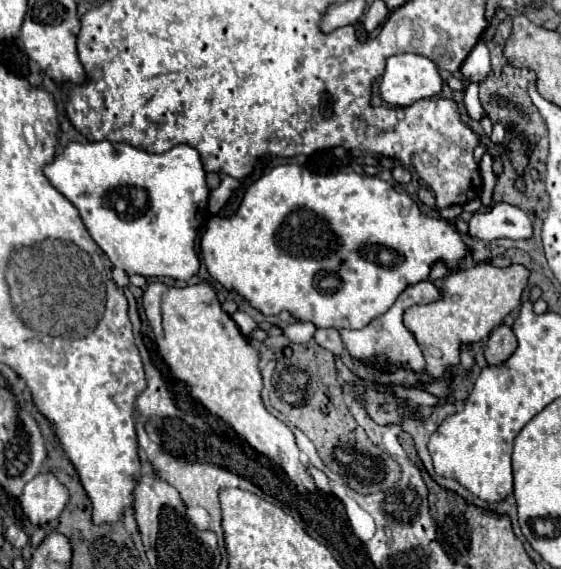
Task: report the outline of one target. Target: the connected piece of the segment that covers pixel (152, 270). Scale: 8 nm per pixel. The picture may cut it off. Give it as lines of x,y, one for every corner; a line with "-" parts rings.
72,141
72,143
68,143
64,147
64,151
60,155
56,155
50,163
44,165
44,175
80,211
80,217
82,217
88,233
98,243
98,247
108,255
108,259
112,261
114,267
124,269
128,275
138,273
138,275
144,275
144,277
172,277
172,279
180,279
180,281
188,281
192,275
198,273
200,257
196,253
196,237
198,237
198,227
208,217
208,195
210,195
210,189
206,187
206,171
204,171
200,153
194,147
190,147
190,145
176,145
176,147
172,147
166,153
150,153
146,149
138,149
138,147
132,147
128,143
126,143
126,149
116,149
116,145
110,143
110,141
92,141
92,143

